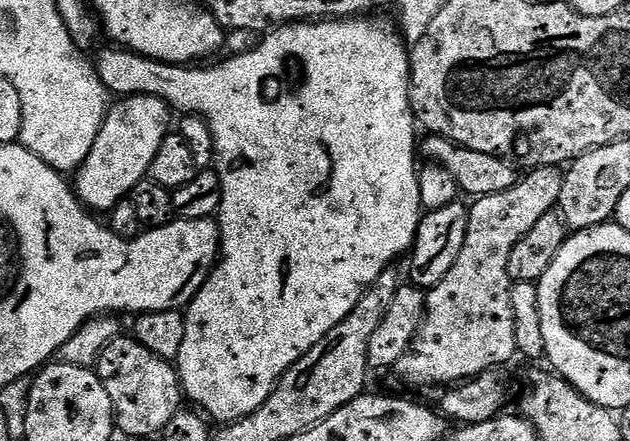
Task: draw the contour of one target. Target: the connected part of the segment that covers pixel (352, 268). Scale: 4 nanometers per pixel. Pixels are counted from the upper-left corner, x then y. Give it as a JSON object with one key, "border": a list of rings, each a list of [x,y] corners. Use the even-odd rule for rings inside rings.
{"border":[[[350,17],[348,19],[327,19],[324,21],[294,21],[278,26],[276,29],[270,30],[264,36],[265,39],[258,47],[253,47],[250,51],[245,51],[242,55],[233,55],[230,59],[225,59],[222,63],[215,67],[203,67],[207,65],[182,65],[179,63],[164,63],[158,59],[144,59],[142,55],[136,55],[133,51],[127,51],[124,47],[116,45],[110,46],[110,51],[102,53],[98,59],[95,59],[95,66],[98,77],[103,81],[103,85],[108,89],[110,96],[128,97],[131,95],[150,95],[151,97],[159,97],[164,103],[169,104],[174,112],[181,111],[182,116],[199,115],[207,121],[207,125],[211,129],[211,137],[215,141],[215,170],[218,177],[221,178],[221,204],[216,213],[217,227],[221,231],[221,254],[219,262],[214,267],[211,274],[207,277],[207,281],[199,289],[199,293],[189,302],[187,310],[184,312],[185,324],[187,325],[187,333],[183,333],[183,345],[179,349],[179,357],[175,360],[177,375],[181,379],[181,390],[184,398],[189,399],[190,404],[196,405],[210,420],[216,421],[218,424],[228,425],[230,423],[240,423],[251,413],[255,413],[259,409],[259,405],[263,405],[263,401],[267,401],[267,397],[271,397],[271,393],[276,389],[278,383],[281,382],[283,376],[287,373],[287,369],[291,369],[291,365],[295,365],[295,361],[299,361],[299,357],[303,357],[311,350],[316,343],[323,341],[323,337],[327,337],[327,333],[331,333],[331,329],[335,329],[335,325],[339,325],[343,321],[343,317],[347,317],[347,313],[351,313],[351,309],[355,309],[355,305],[359,305],[359,301],[363,297],[363,293],[369,291],[369,286],[377,280],[379,273],[386,271],[390,265],[400,257],[404,256],[410,250],[417,236],[417,230],[421,224],[423,208],[421,206],[421,198],[419,197],[419,181],[417,173],[419,170],[419,124],[413,118],[413,106],[409,100],[409,63],[411,60],[411,51],[407,46],[406,40],[403,38],[398,24],[393,23],[389,19],[373,19],[377,17]]]}

